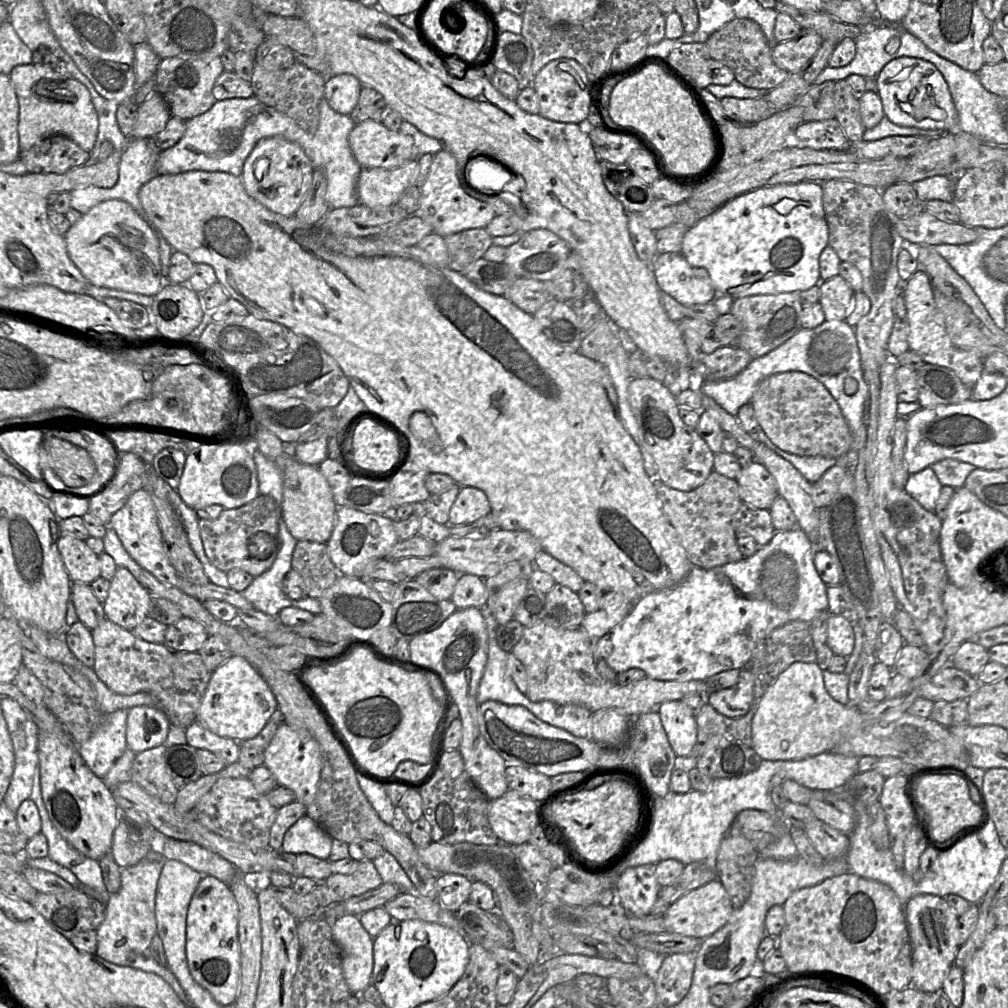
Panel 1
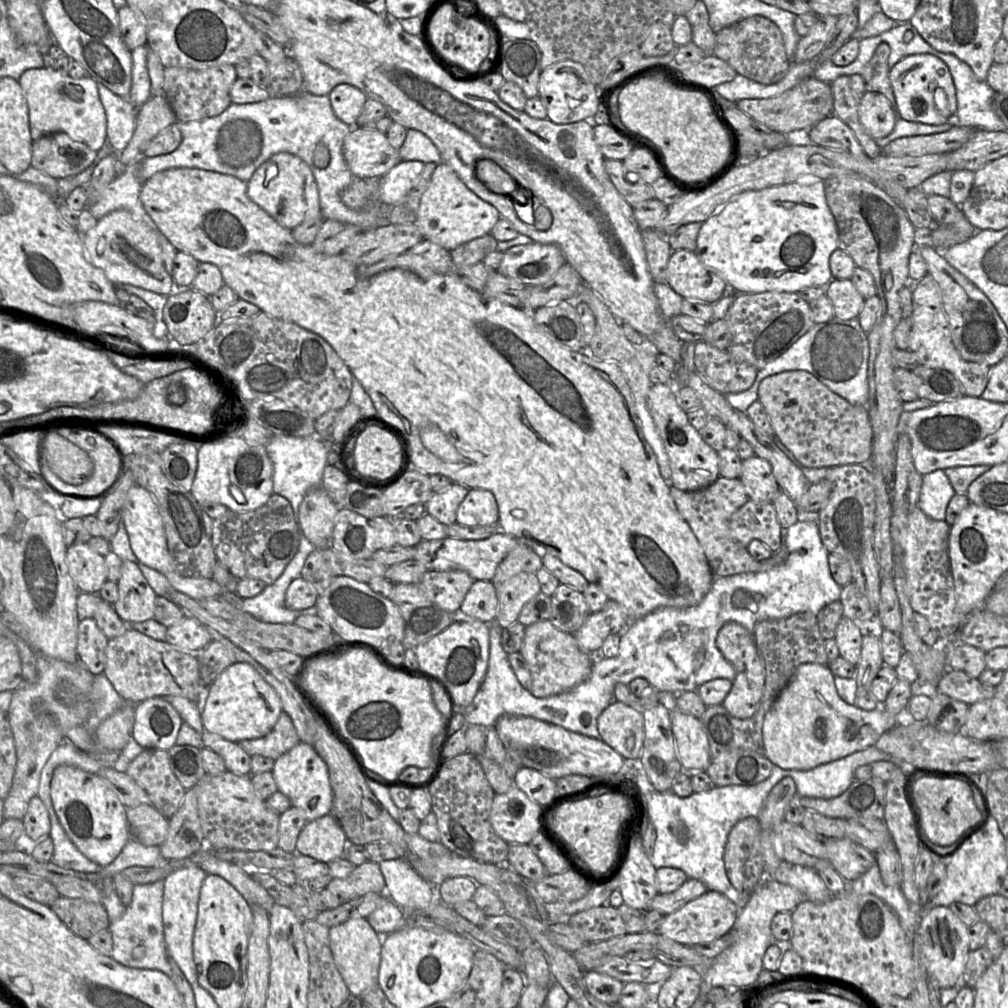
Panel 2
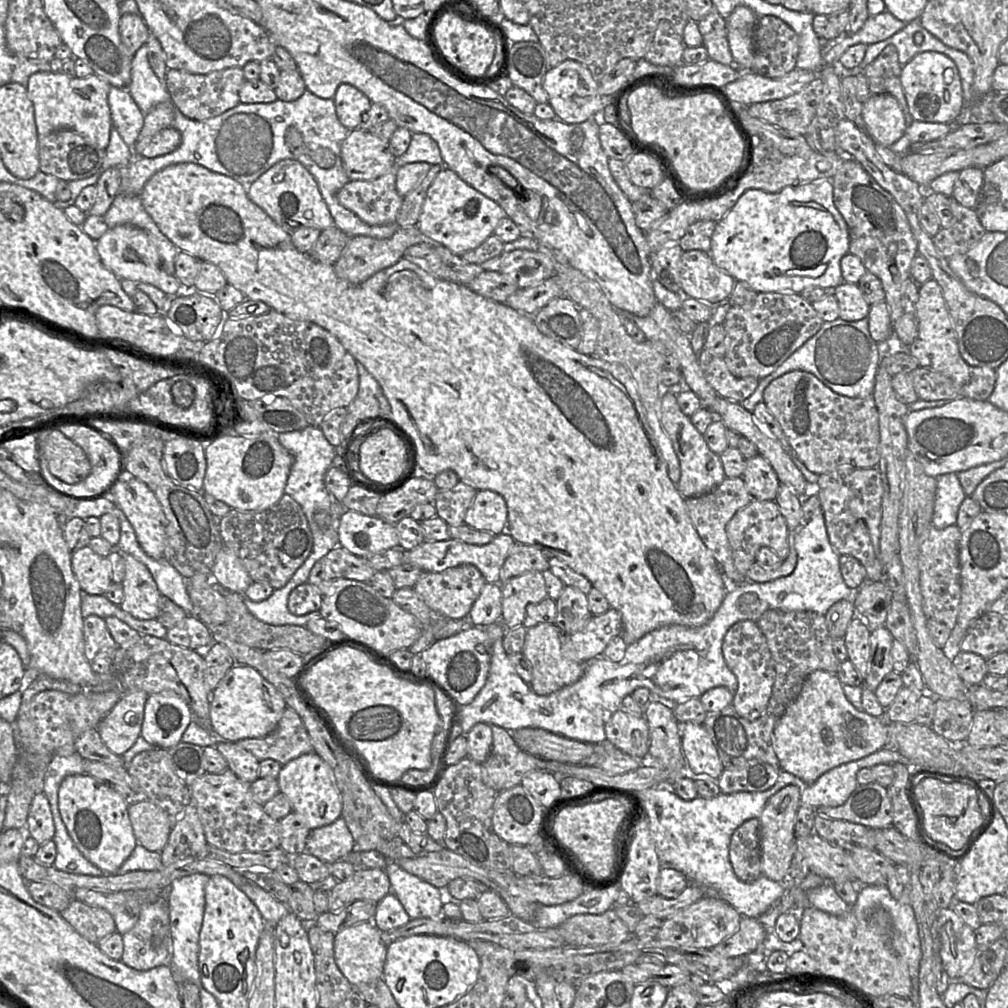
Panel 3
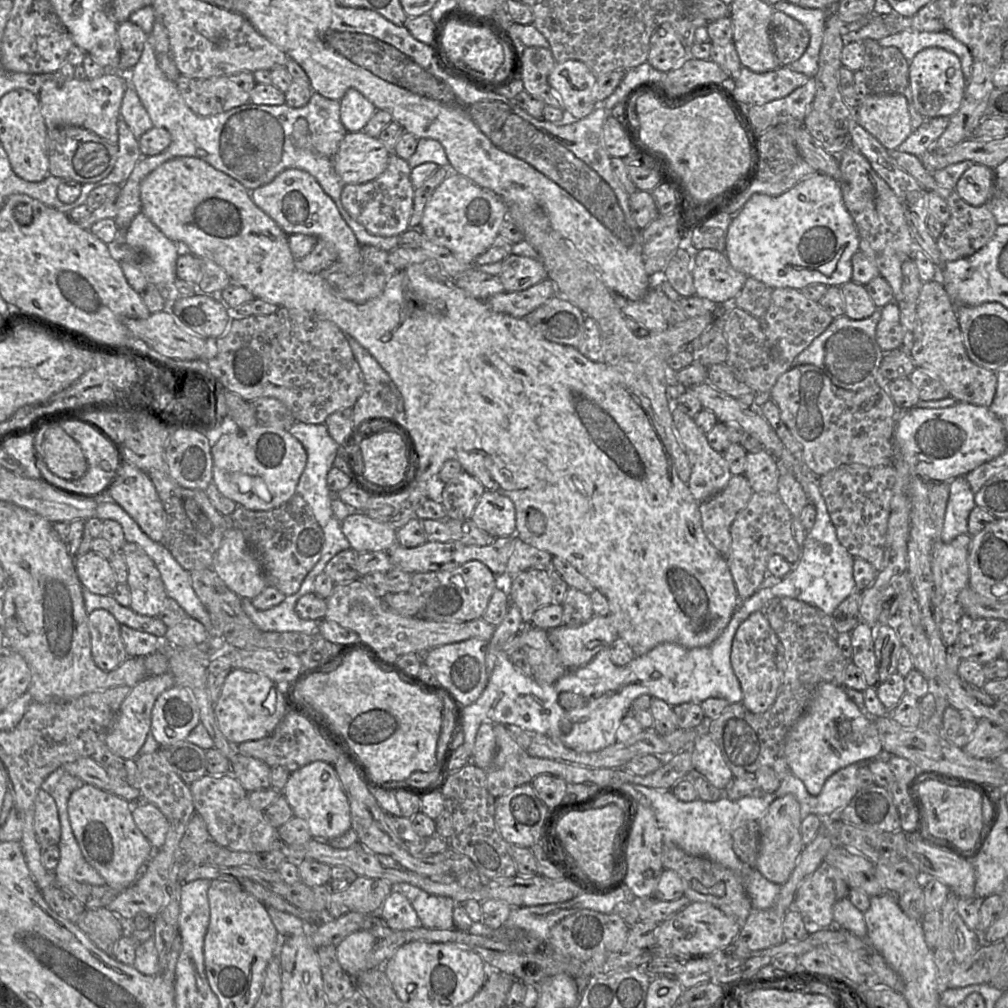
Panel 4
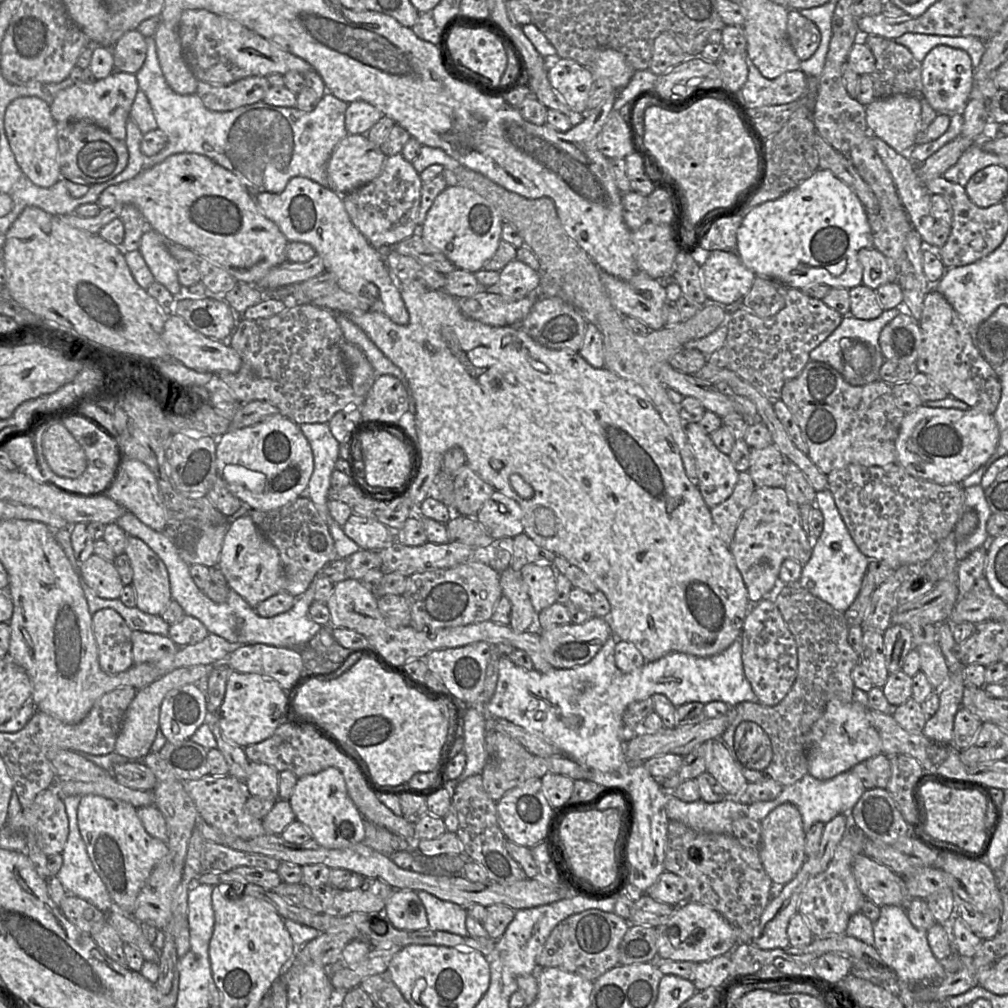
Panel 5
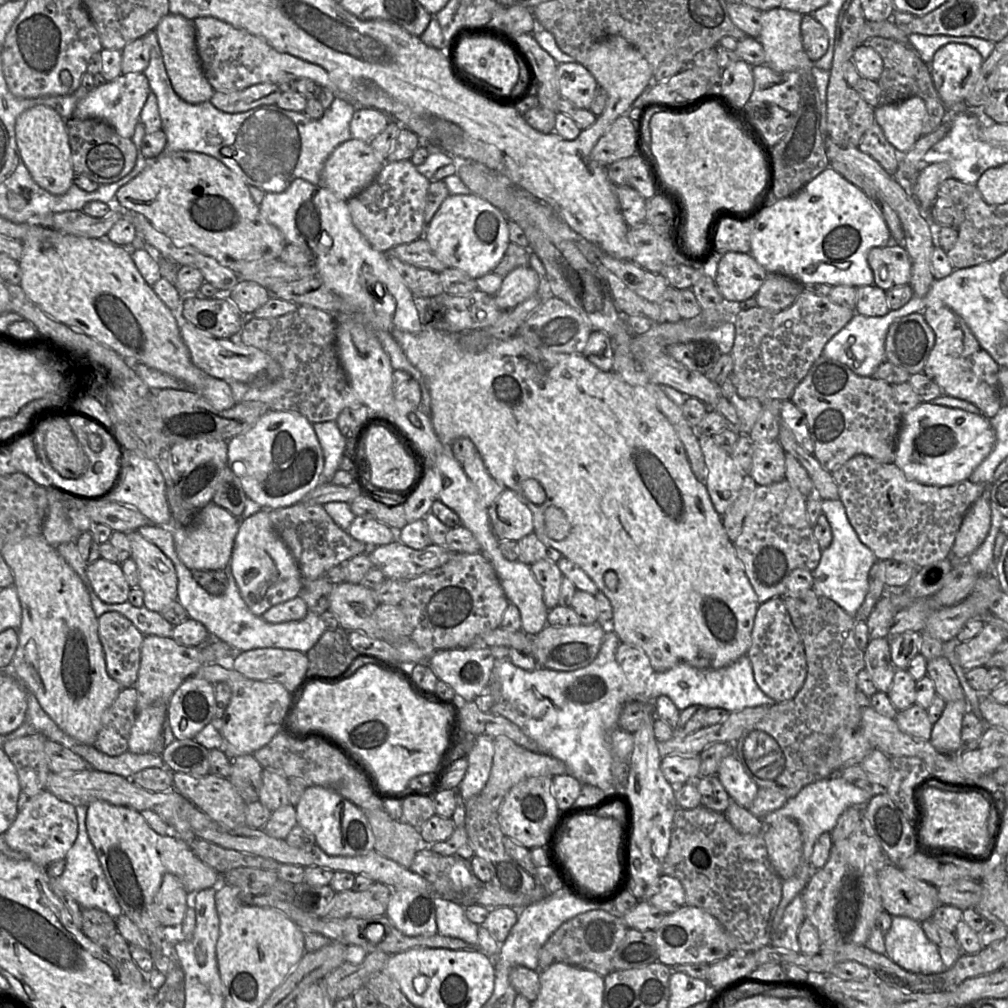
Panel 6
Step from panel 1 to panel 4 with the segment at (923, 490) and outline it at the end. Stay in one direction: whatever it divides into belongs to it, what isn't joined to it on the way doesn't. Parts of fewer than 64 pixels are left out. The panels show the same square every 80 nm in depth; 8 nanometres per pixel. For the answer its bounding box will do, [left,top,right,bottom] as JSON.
[941,477,975,543]

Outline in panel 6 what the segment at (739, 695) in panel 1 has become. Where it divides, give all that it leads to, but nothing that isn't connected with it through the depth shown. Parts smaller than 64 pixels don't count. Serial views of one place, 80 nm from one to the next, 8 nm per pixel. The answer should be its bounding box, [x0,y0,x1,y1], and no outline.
[746,596,807,703]

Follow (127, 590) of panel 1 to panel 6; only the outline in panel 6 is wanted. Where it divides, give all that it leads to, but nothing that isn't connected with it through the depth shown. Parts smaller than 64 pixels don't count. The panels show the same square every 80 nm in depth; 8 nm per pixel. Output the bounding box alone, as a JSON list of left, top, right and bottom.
[125,530,177,613]

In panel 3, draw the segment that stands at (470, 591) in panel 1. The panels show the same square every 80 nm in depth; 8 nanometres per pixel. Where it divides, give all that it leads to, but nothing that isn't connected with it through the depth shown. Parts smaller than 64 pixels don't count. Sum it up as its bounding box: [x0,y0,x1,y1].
[468,583,502,627]

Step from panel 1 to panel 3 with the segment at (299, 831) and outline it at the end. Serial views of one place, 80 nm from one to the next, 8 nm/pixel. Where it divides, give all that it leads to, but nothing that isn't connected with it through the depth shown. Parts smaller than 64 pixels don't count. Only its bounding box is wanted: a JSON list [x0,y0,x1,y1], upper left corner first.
[304,817,354,864]

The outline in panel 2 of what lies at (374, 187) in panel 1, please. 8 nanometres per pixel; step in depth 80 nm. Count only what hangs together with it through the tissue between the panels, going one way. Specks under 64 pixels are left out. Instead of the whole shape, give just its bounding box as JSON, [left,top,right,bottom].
[379,161,424,207]

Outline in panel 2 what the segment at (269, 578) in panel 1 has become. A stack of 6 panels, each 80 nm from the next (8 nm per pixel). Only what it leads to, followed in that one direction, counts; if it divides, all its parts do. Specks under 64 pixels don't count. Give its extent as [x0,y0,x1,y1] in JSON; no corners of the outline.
[242,537,317,624]

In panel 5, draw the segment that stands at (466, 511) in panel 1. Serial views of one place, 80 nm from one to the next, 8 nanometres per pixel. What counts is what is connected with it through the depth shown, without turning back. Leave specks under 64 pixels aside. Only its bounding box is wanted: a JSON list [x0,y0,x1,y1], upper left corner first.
[475,491,524,538]

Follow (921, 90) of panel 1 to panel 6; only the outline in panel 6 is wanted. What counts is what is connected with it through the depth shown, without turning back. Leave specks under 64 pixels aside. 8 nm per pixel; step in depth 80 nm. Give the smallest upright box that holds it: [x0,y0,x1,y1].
[929,43,983,108]

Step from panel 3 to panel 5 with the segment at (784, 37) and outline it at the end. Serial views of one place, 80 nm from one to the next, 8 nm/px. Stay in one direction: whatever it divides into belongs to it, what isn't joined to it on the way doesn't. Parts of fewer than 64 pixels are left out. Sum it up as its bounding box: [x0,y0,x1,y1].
[787,9,821,61]

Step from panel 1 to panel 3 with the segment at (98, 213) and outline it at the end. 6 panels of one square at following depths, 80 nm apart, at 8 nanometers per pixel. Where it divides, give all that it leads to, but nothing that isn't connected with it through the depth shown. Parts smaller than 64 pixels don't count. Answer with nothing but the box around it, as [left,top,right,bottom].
[95,224,184,295]

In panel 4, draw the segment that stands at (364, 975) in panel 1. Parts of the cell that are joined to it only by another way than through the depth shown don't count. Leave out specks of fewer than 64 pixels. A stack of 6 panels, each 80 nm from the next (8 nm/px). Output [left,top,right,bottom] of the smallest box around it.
[336,929,377,978]

